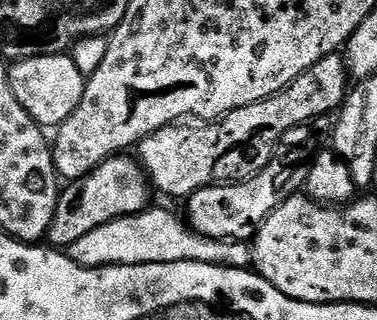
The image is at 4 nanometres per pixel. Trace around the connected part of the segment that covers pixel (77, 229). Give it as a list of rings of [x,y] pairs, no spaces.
[[[130,155],[111,157],[81,181],[67,184],[61,190],[56,215],[52,219],[48,234],[49,244],[53,248],[65,251],[72,243],[76,243],[76,239],[88,235],[88,231],[96,231],[96,227],[115,221],[118,217],[131,217],[134,213],[143,212],[151,204],[150,179],[141,164],[131,157]]]

